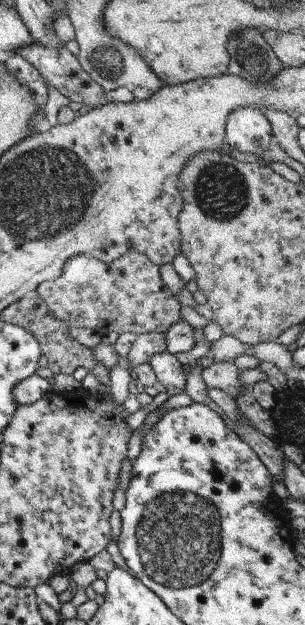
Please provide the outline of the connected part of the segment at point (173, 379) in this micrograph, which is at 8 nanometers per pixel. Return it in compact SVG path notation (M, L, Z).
M167 351L155 353L148 360L156 378L158 394L152 397L154 406L162 405L170 396L184 393L186 375L182 365Z

